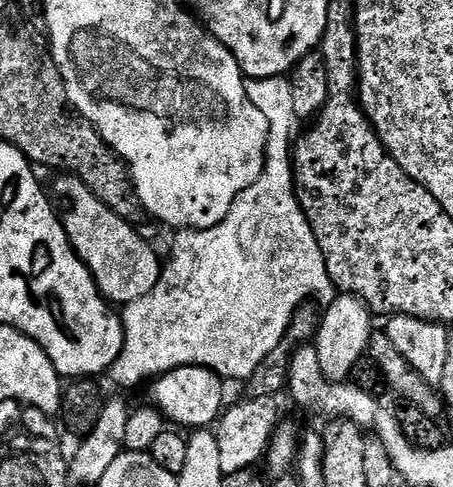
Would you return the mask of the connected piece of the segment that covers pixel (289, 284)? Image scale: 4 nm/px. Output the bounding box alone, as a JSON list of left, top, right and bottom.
[107,125,335,386]

